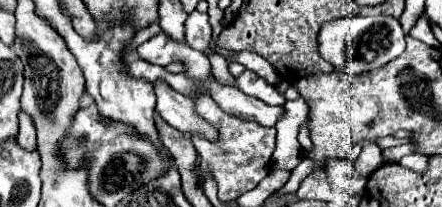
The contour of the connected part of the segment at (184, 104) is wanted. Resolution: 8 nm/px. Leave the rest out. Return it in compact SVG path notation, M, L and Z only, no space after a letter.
M165 83L155 85L157 95L157 107L155 111L177 131L185 135L197 135L211 143L219 141L219 133L213 125L209 125L195 109L195 101L191 97L183 97L181 93L173 91Z

